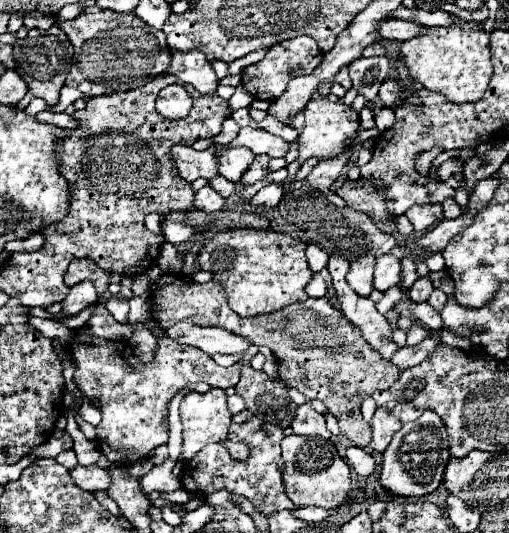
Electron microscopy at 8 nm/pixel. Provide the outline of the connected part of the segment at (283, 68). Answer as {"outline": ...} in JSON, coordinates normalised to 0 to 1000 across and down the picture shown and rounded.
{"outline":[[[583,68],[572,75],[556,75],[548,83],[540,83],[536,90],[525,94],[521,109],[497,124],[485,124],[477,131],[477,161],[485,165],[485,173],[497,184],[509,188],[540,188],[544,180],[552,180],[564,165],[564,154],[576,143],[603,143],[611,139],[627,120],[631,120],[631,94],[623,90],[623,79],[615,79],[607,68]]]}

